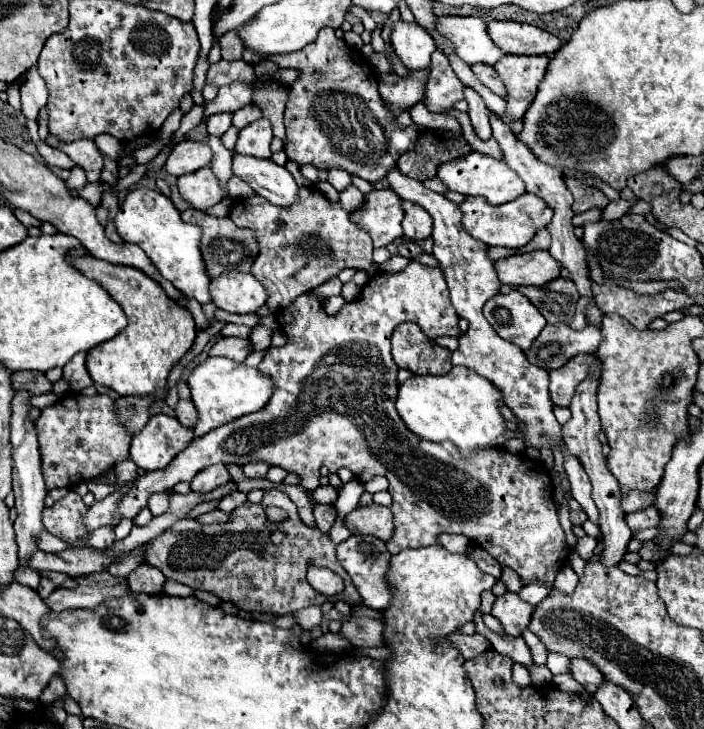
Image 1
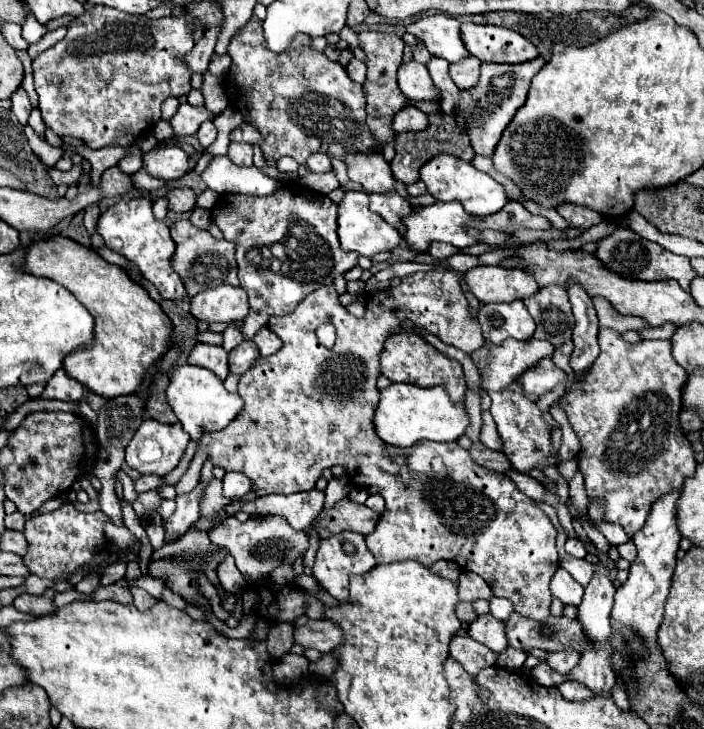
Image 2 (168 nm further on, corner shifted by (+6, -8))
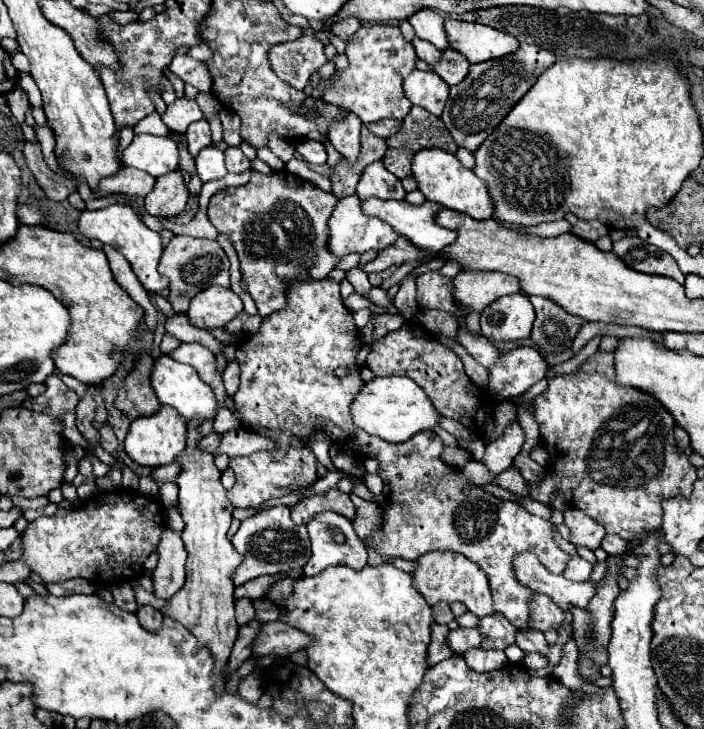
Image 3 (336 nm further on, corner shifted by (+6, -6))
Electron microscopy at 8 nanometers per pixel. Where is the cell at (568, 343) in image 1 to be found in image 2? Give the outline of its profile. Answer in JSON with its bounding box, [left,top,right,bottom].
[482,337,556,391]

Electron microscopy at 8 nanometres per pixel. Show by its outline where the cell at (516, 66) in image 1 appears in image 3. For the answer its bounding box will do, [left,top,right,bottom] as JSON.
[440,43,556,151]

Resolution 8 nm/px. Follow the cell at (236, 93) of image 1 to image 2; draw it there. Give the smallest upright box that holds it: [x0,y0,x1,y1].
[170,103,214,135]

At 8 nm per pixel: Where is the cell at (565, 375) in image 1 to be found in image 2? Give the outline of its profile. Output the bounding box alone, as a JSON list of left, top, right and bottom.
[518,359,566,401]

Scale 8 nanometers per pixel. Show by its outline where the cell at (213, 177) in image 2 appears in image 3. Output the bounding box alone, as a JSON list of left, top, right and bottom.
[196,147,228,183]

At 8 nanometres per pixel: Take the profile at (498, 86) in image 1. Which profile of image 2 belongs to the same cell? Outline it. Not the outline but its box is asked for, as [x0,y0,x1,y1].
[450,57,480,89]

